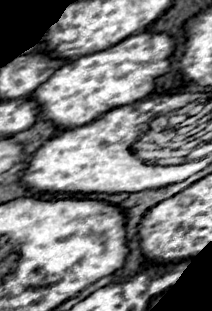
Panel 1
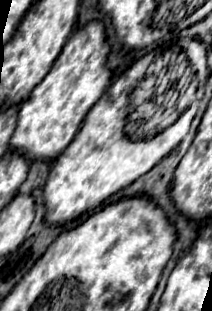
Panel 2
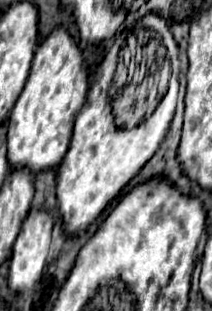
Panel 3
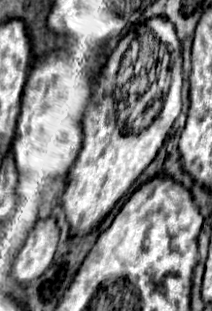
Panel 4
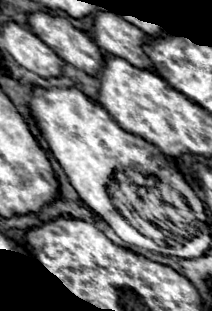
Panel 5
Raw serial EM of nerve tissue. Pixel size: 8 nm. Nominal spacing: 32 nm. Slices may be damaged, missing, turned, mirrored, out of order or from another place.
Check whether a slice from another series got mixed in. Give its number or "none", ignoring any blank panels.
none

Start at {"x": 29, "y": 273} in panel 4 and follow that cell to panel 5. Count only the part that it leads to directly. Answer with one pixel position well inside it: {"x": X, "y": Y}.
{"x": 29, "y": 52}

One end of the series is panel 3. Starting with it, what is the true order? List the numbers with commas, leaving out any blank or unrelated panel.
3, 1, 2, 4, 5

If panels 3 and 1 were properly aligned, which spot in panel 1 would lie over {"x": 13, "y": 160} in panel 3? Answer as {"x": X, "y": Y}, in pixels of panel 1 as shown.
{"x": 40, "y": 91}

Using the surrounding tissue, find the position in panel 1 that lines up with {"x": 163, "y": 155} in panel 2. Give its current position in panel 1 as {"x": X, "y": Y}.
{"x": 152, "y": 187}

